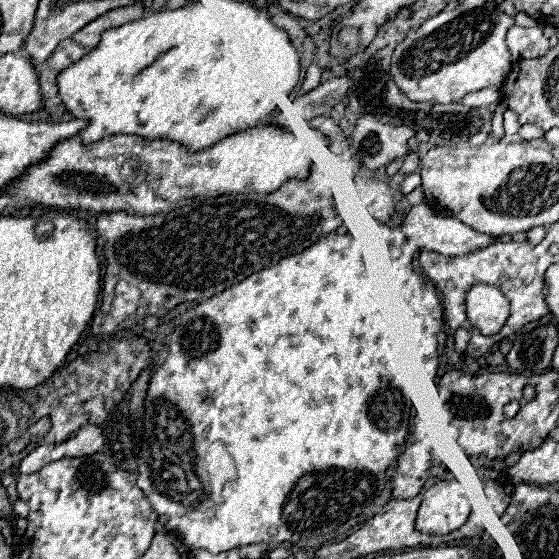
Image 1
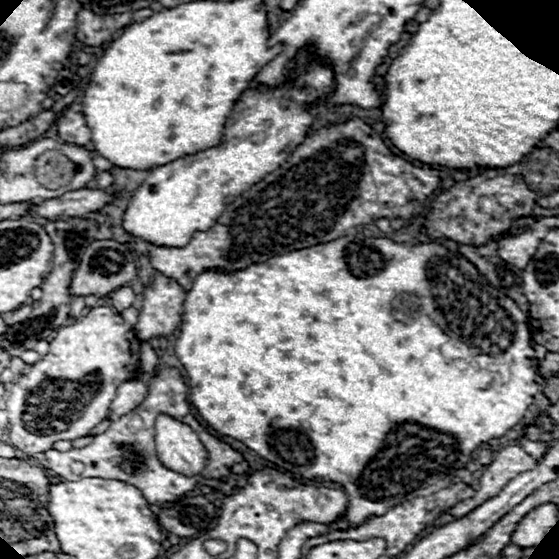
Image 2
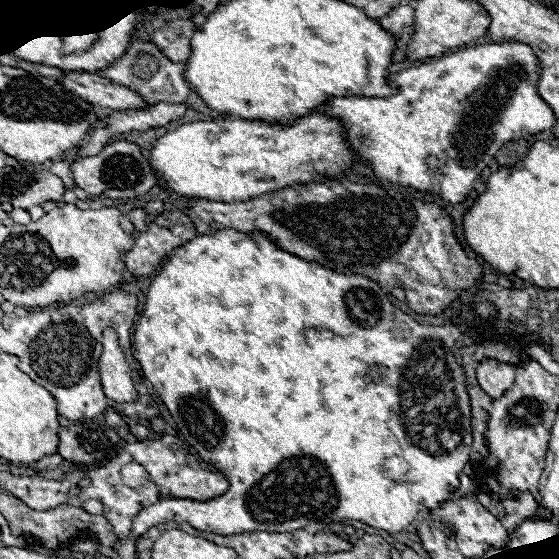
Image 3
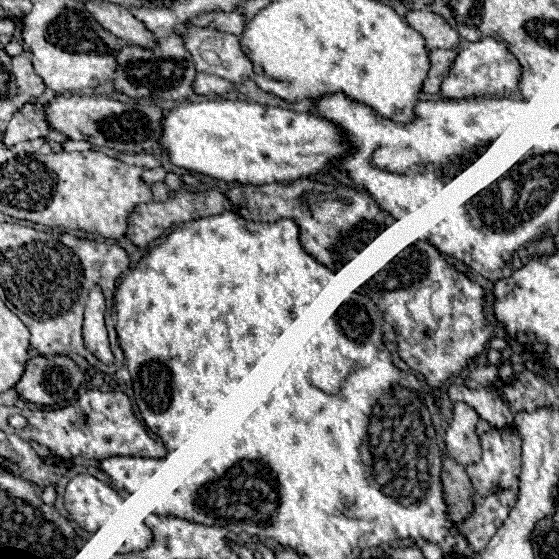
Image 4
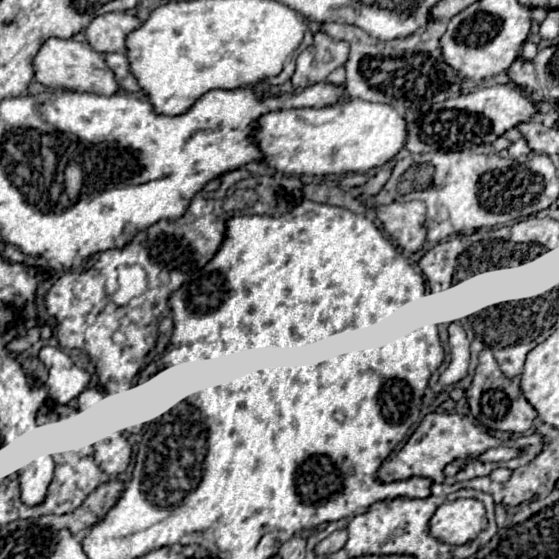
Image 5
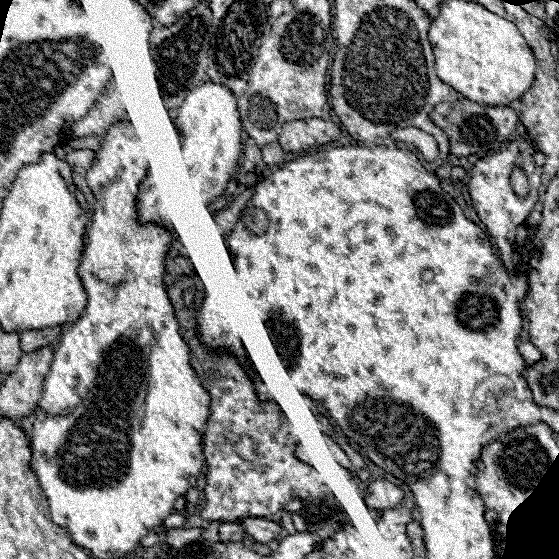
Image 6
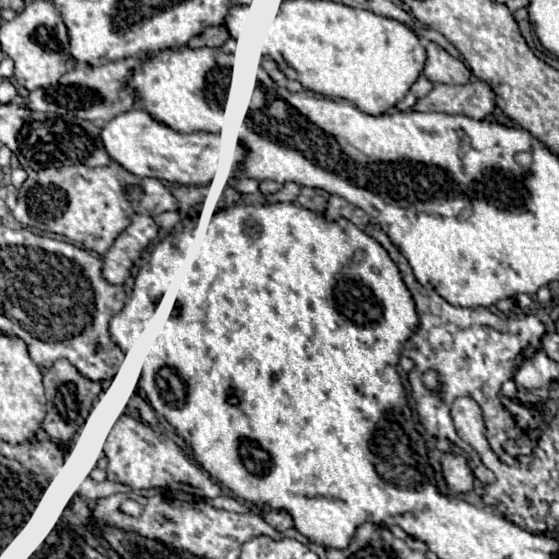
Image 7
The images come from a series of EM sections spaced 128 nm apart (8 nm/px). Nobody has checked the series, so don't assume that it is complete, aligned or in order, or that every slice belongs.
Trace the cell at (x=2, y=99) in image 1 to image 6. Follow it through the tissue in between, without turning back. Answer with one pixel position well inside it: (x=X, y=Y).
(x=18, y=396)

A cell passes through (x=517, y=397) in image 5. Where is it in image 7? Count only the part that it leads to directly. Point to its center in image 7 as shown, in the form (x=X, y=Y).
(x=69, y=395)

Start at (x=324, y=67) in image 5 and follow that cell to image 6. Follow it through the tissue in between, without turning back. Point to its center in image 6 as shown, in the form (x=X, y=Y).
(x=81, y=161)

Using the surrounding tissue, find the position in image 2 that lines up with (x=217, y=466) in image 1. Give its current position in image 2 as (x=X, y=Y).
(x=456, y=358)

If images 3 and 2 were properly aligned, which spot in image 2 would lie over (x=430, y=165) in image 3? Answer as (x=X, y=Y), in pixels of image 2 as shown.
(x=345, y=102)

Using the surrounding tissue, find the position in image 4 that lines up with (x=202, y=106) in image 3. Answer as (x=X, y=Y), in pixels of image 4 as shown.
(x=250, y=86)

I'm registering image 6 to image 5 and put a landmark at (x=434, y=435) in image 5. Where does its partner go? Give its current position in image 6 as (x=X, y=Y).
(x=484, y=189)

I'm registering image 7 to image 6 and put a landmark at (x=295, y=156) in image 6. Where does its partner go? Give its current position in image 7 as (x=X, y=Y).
(x=164, y=237)

